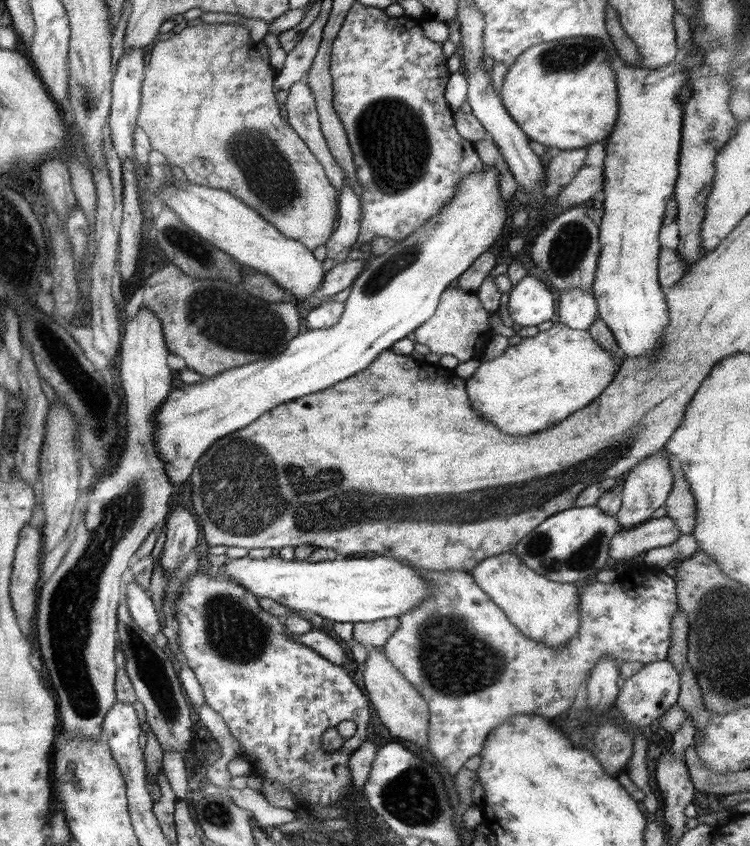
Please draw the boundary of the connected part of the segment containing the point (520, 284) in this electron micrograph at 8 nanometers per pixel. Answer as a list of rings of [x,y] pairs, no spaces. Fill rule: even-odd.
[[[526,275],[515,281],[508,300],[511,319],[523,327],[548,322],[556,312],[552,291],[534,276]]]

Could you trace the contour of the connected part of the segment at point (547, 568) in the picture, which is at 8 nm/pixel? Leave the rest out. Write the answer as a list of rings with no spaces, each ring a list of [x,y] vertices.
[[[594,506],[570,507],[556,514],[550,515],[532,532],[526,534],[518,543],[515,554],[536,574],[562,584],[575,584],[588,576],[594,576],[606,568],[611,540],[622,528],[615,515],[606,514],[601,508]]]

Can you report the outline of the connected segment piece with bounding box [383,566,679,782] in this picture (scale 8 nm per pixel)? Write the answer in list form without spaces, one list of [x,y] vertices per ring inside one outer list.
[[[643,566],[643,569],[638,574],[631,574],[625,577],[620,577],[616,586],[610,586],[610,584],[602,584],[602,582],[594,582],[590,586],[586,586],[581,590],[579,606],[580,606],[580,628],[574,633],[573,637],[570,637],[561,647],[555,649],[554,647],[546,647],[544,643],[536,642],[534,639],[528,638],[522,631],[518,630],[514,624],[510,623],[510,620],[506,617],[506,614],[499,608],[499,606],[490,599],[474,582],[470,572],[460,570],[445,570],[444,572],[436,572],[433,570],[418,569],[418,575],[428,583],[428,589],[430,589],[430,596],[422,599],[416,608],[410,608],[408,612],[400,614],[398,616],[398,630],[394,631],[394,634],[390,635],[390,638],[383,646],[383,653],[386,658],[391,662],[391,665],[398,670],[406,681],[410,682],[410,685],[414,686],[414,689],[426,700],[428,703],[429,711],[431,712],[431,725],[428,727],[429,734],[429,750],[435,757],[435,761],[444,772],[447,779],[450,782],[454,782],[454,778],[457,772],[464,767],[464,763],[473,756],[479,754],[482,750],[483,742],[486,740],[486,735],[495,727],[498,723],[505,721],[506,718],[510,718],[517,714],[529,714],[538,715],[544,718],[553,719],[558,714],[569,710],[576,700],[578,689],[580,684],[590,676],[593,668],[597,665],[597,662],[605,656],[613,656],[617,660],[618,664],[624,662],[641,662],[642,664],[648,664],[649,662],[658,662],[667,660],[670,646],[670,637],[672,630],[672,619],[678,611],[677,601],[677,588],[674,578],[665,574],[662,569]]]

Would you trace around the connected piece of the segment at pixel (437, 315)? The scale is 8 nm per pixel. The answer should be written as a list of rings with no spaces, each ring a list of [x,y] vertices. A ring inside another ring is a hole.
[[[448,287],[441,294],[435,313],[412,333],[414,341],[428,346],[430,353],[440,356],[452,355],[460,363],[479,358],[492,336],[489,312],[482,307],[480,299],[475,292],[468,292],[458,287]]]

